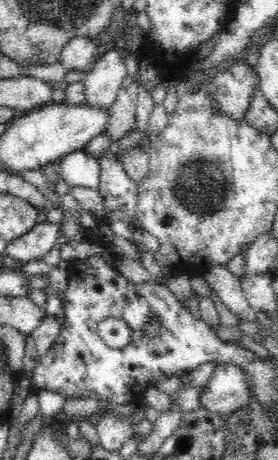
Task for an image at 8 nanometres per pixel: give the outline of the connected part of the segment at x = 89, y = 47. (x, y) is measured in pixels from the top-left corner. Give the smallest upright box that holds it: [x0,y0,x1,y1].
[59,36,102,72]

